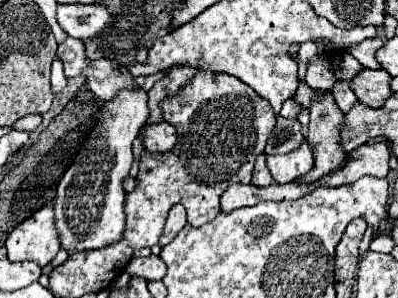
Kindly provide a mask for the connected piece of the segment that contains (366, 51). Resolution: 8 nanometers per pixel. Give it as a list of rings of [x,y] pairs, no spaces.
[[[374,37],[370,41],[362,41],[360,45],[356,45],[354,49],[350,49],[350,53],[364,65],[364,67],[370,67],[370,69],[378,69],[380,63],[376,61],[376,51],[382,47],[382,41],[380,37]]]

